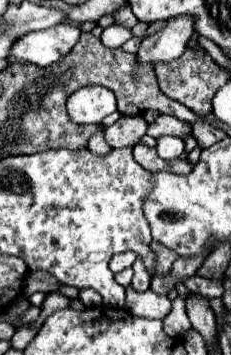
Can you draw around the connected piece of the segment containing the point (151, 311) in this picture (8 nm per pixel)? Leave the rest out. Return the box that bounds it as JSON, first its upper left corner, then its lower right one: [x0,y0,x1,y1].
[125,287,171,319]

